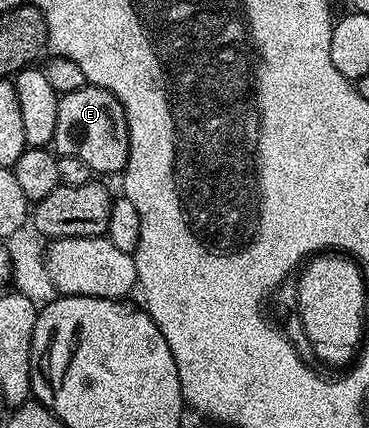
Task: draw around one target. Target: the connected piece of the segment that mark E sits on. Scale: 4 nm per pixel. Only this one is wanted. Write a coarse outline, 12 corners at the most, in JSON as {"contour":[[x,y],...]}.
{"contour":[[110,91],[61,94],[57,155],[93,175],[128,163],[128,121]]}

